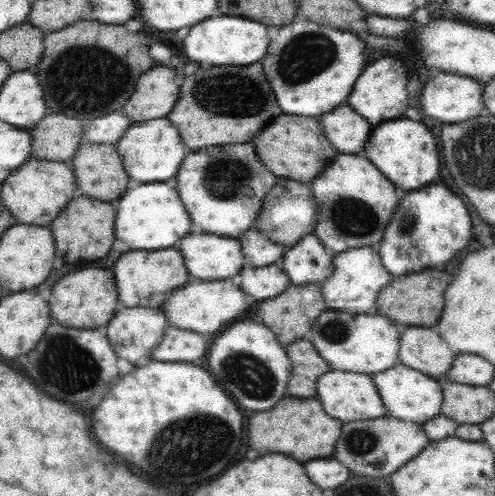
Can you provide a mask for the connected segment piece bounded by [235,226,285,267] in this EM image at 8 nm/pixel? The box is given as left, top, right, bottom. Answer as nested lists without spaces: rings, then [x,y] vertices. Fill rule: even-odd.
[[[254,226],[249,227],[243,234],[239,234],[235,240],[241,247],[245,263],[249,261],[249,265],[253,267],[268,266],[283,258],[285,248],[259,235]]]

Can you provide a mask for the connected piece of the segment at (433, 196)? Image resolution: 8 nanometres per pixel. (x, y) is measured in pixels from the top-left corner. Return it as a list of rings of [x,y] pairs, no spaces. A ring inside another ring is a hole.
[[[431,184],[425,188],[409,190],[403,196],[399,194],[398,200],[381,240],[375,247],[381,265],[389,274],[405,276],[435,264],[443,264],[471,240],[471,220],[467,208],[463,200],[453,196],[445,186]]]

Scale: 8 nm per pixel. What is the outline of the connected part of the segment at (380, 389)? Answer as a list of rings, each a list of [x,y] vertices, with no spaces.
[[[399,362],[391,366],[391,369],[387,368],[387,370],[370,374],[370,377],[387,415],[422,425],[440,414],[442,392],[436,379],[412,370],[410,367],[402,366]]]

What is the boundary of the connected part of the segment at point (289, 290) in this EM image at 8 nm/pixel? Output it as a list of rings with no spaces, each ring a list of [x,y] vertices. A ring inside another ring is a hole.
[[[309,283],[287,285],[279,296],[259,302],[256,315],[261,318],[260,324],[266,326],[275,335],[277,342],[285,348],[289,343],[305,338],[313,319],[325,309],[327,308],[321,295],[320,285]]]

